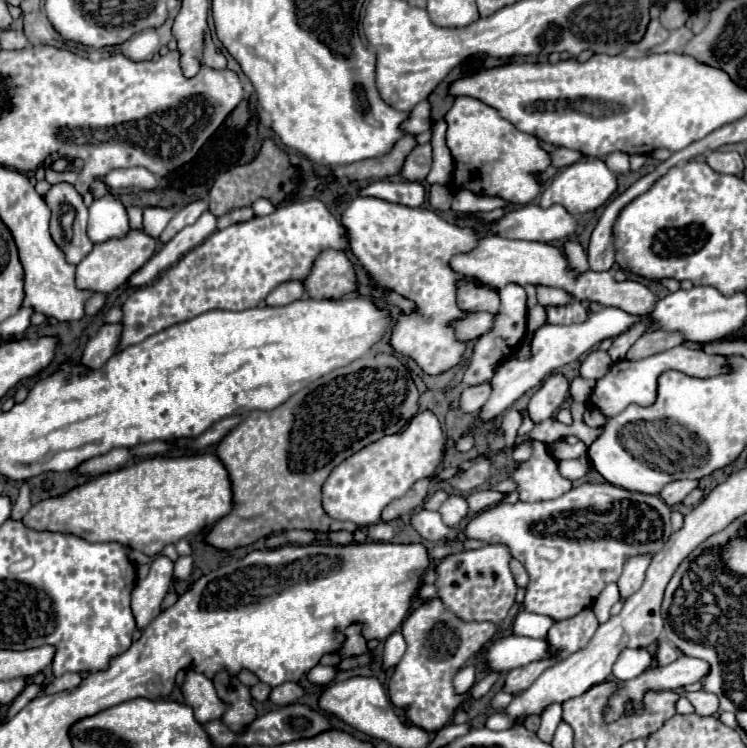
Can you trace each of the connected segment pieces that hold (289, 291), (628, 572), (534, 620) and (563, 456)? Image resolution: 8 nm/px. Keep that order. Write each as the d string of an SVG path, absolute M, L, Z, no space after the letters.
M284 282L268 294L266 304L268 306L286 306L286 304L300 300L302 296L304 296L304 286L300 282Z
M638 554L638 556L630 556L624 562L624 572L618 578L618 588L620 588L620 598L622 600L632 596L642 586L650 560L652 560L650 554Z
M520 610L512 622L512 634L530 636L530 638L544 638L548 634L550 626L554 626L554 624L556 624L556 620L550 616Z
M556 440L552 444L552 450L554 450L558 460L570 460L570 458L578 458L586 450L586 446L584 446L584 442L578 442L578 444L572 446L572 444L564 442L564 440Z

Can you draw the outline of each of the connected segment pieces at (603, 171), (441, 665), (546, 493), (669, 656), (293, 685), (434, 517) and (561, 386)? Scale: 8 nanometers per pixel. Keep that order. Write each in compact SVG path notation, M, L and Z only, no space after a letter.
M582 158L566 168L562 168L552 182L546 184L546 188L542 190L542 198L540 198L540 206L542 208L550 208L554 204L560 204L566 208L566 212L578 216L578 214L586 214L590 210L600 208L618 188L618 180L616 174L604 164L604 160L600 158Z
M432 598L432 600L424 602L422 606L418 606L402 624L402 636L404 636L408 648L406 648L406 654L400 660L400 664L394 668L392 680L388 682L388 694L390 694L392 704L398 708L408 708L406 716L414 722L414 726L418 726L426 732L438 732L442 726L446 726L450 722L452 712L468 698L466 694L464 696L454 694L454 688L452 688L454 674L464 666L464 662L468 662L476 652L480 652L490 642L494 632L496 632L496 624L464 622L456 614L448 612L438 598Z
M532 442L532 456L516 464L508 472L508 478L516 482L516 492L522 502L552 500L572 488L572 482L560 476L558 464L544 442Z
M662 640L662 642L658 644L656 660L658 660L658 666L668 666L670 662L678 660L678 652L676 652L676 648L674 648L668 640Z
M284 682L282 686L276 686L270 694L270 700L278 706L286 706L292 702L298 702L304 696L304 688L298 682Z
M416 510L416 514L412 516L412 526L420 532L424 540L430 540L430 542L440 542L440 540L452 542L458 538L458 530L452 526L446 526L438 512Z
M552 374L546 378L546 382L540 386L540 390L534 392L534 396L528 402L528 416L538 424L554 412L558 412L560 404L564 402L568 394L570 382L564 378L564 374Z

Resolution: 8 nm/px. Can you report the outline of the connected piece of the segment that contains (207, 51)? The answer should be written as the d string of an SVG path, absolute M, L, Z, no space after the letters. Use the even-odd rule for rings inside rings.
M206 30L204 34L204 48L202 48L202 60L206 66L210 68L224 68L226 66L226 56L222 56L216 46L212 44L212 38L210 38L210 30Z

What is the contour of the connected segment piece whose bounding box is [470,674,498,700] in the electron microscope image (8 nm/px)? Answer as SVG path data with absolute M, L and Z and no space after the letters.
M490 674L490 676L484 676L478 684L474 684L474 688L470 690L470 698L472 700L480 700L482 696L486 696L490 692L490 688L496 684L498 680L498 674Z

